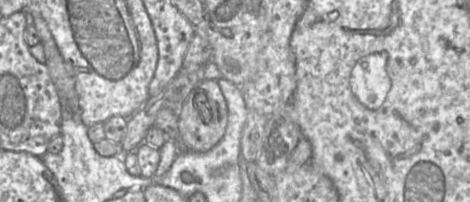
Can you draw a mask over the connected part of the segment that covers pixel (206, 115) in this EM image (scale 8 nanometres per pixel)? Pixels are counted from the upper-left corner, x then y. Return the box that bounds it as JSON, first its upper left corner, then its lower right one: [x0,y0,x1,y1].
[178,79,228,153]

